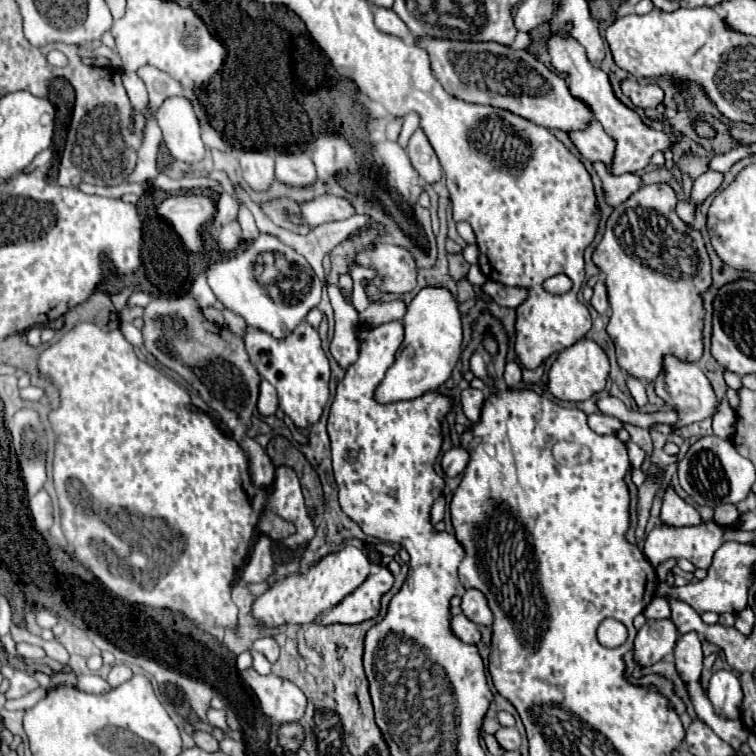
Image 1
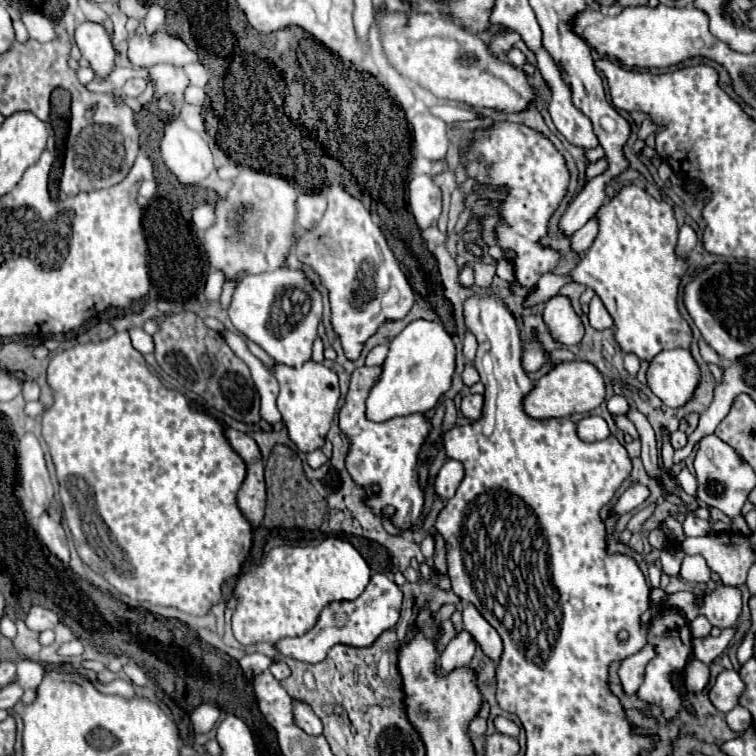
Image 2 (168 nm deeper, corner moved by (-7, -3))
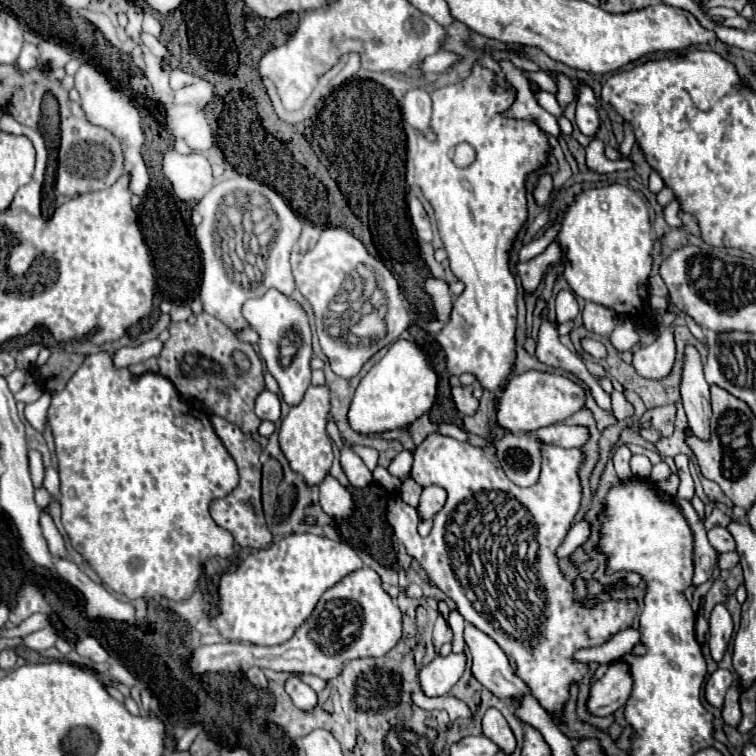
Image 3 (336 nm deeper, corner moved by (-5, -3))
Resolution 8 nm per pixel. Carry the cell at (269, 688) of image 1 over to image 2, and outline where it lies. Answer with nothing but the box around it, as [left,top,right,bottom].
[293,702,323,736]

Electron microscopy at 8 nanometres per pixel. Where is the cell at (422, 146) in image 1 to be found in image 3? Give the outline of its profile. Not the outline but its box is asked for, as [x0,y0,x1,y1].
[401,90,433,140]

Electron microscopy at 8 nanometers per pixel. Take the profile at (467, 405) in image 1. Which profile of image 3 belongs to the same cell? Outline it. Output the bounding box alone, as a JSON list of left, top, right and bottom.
[451,386,479,416]

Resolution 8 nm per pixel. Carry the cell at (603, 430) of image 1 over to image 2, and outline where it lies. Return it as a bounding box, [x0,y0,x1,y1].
[575,416,609,442]

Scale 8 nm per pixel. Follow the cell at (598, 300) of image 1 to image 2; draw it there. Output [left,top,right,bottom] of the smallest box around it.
[589,296,613,330]

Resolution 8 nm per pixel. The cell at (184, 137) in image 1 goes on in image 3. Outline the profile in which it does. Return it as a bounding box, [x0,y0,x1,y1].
[163,150,213,202]

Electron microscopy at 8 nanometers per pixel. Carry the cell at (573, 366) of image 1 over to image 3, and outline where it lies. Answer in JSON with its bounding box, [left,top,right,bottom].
[495,370,585,432]

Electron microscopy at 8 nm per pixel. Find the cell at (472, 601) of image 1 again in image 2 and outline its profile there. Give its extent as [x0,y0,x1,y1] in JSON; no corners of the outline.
[463,604,503,664]

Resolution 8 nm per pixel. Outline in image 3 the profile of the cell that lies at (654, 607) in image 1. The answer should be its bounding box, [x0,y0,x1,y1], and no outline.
[575,628,641,664]

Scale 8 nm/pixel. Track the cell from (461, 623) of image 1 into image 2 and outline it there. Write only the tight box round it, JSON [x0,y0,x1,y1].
[439,630,475,672]

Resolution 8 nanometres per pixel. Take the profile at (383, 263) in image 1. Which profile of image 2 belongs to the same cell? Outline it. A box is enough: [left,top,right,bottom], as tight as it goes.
[295,184,415,362]

